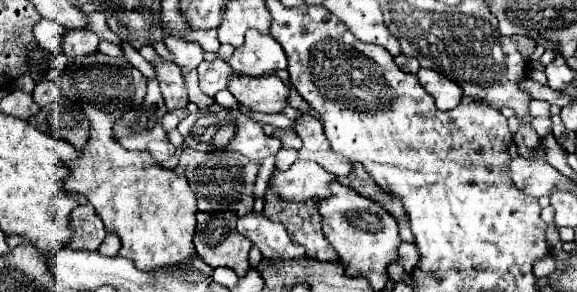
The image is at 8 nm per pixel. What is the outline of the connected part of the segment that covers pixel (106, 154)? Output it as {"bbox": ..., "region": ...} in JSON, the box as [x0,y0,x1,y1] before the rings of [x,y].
{"bbox":[58,67,196,271],"region":[[[80,67],[66,69],[58,77],[58,85],[62,89],[62,95],[70,101],[76,101],[90,119],[90,141],[84,151],[80,151],[80,157],[72,163],[72,173],[66,179],[66,191],[84,195],[100,215],[104,227],[108,233],[114,233],[120,237],[120,257],[132,259],[134,265],[140,271],[154,271],[158,267],[168,267],[186,259],[196,257],[194,249],[194,231],[196,231],[196,195],[190,189],[184,175],[176,175],[174,171],[160,169],[154,165],[154,159],[146,155],[144,151],[128,151],[114,143],[112,127],[126,111],[126,107],[138,107],[142,103],[146,93],[146,77],[136,71],[136,67]]]}

